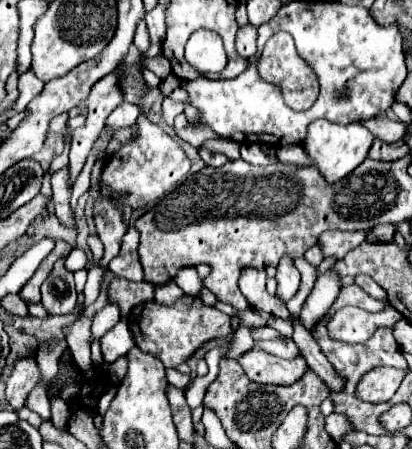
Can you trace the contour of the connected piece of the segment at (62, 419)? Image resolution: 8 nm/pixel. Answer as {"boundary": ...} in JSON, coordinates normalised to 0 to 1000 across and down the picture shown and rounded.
{"boundary":[[[126,886],[121,895],[131,900],[131,913],[126,913],[126,931],[136,935],[136,949],[141,949],[141,953],[160,953],[160,944],[165,944],[165,931],[170,931],[170,913],[165,913],[165,900],[155,900],[150,891],[136,891],[136,886]]]}

